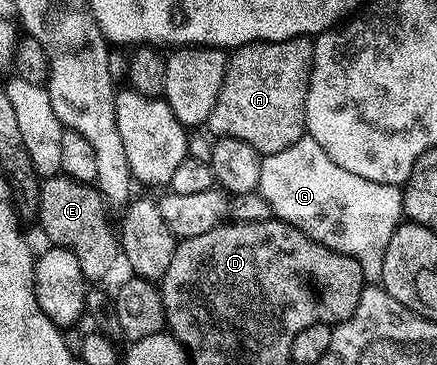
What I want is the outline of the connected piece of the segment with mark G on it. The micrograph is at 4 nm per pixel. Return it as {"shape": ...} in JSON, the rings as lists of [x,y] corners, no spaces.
{"shape":[[[304,135],[297,143],[285,147],[285,151],[269,153],[263,157],[257,191],[263,196],[265,203],[269,203],[272,214],[278,220],[297,227],[305,235],[333,251],[357,259],[364,282],[375,283],[382,278],[385,247],[389,247],[393,231],[404,220],[403,191],[400,186],[373,183],[373,179],[361,179],[361,175],[353,175],[353,171],[337,167],[337,163],[333,163],[333,159],[329,159],[329,155],[321,151],[312,137]]]}

